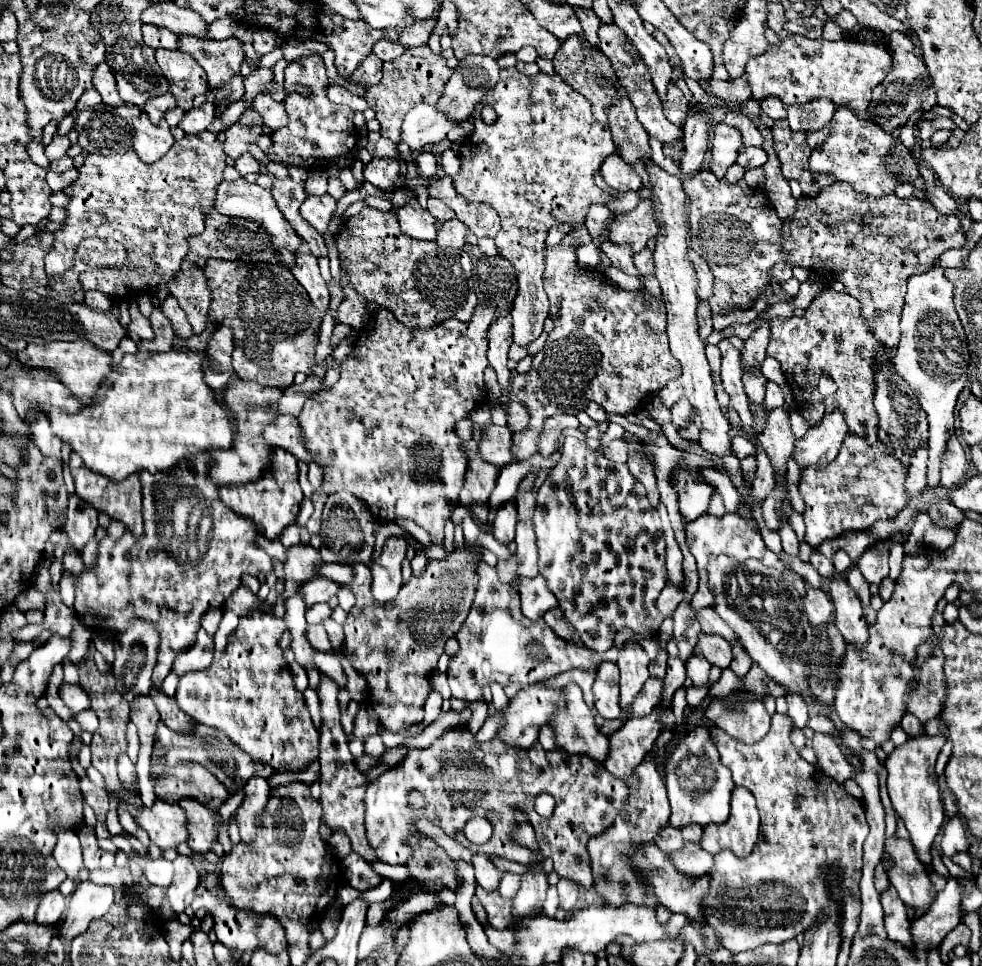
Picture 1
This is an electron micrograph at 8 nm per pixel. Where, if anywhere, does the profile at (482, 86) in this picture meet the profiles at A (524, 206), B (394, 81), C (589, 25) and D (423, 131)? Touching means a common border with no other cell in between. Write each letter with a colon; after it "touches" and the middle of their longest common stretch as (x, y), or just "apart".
A: touches (486, 93)
B: touches (443, 87)
C: apart
D: touches (446, 114)

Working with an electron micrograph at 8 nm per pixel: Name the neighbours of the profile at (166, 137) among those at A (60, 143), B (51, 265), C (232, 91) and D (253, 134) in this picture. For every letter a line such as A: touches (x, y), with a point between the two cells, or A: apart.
A: apart
B: touches (155, 161)
C: apart
D: apart

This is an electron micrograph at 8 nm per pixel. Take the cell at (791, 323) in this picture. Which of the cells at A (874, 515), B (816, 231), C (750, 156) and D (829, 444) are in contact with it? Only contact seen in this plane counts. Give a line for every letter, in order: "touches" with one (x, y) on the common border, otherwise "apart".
A: touches (863, 437)
B: touches (864, 320)
C: apart
D: touches (830, 412)

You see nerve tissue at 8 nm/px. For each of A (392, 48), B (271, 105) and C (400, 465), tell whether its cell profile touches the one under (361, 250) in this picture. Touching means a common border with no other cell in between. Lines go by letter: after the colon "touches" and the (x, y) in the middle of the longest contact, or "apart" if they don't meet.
A: apart
B: apart
C: touches (433, 325)

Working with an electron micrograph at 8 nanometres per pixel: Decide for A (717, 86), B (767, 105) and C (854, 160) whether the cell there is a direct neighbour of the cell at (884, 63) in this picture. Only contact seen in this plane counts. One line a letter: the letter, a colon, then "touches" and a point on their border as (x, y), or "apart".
A: touches (749, 85)
B: touches (774, 96)
C: touches (845, 107)

